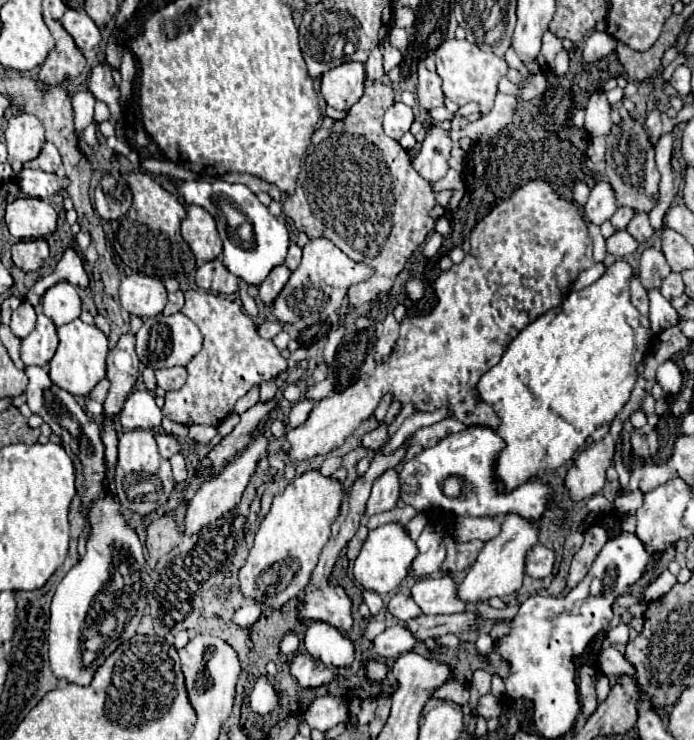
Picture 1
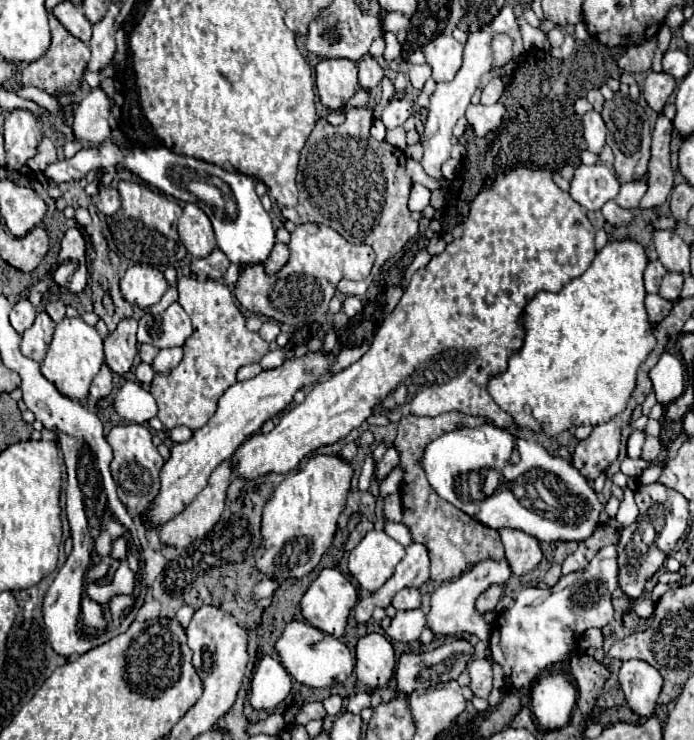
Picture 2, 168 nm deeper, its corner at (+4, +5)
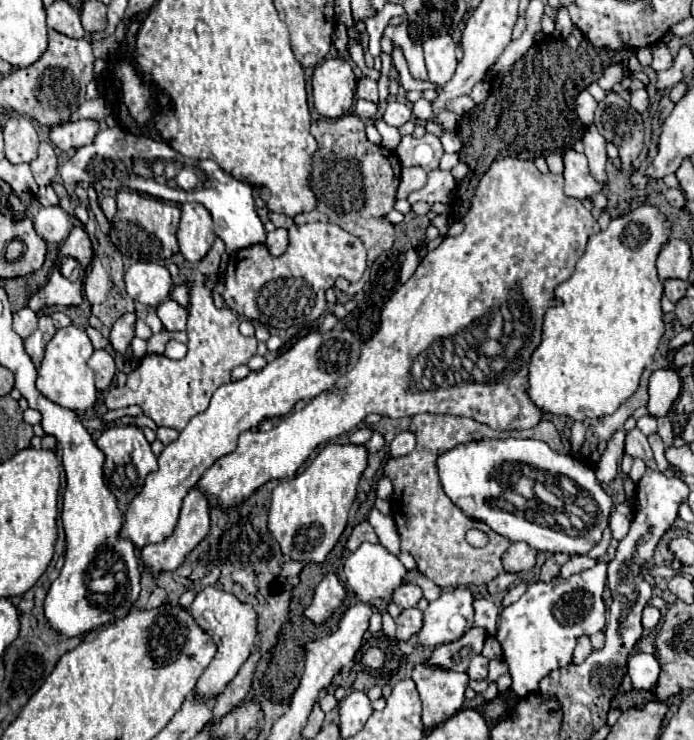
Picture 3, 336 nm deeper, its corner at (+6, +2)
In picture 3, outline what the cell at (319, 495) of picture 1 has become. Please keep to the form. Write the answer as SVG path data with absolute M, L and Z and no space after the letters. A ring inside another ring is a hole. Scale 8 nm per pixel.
M329 443L319 451L319 455L301 475L281 481L273 489L269 529L281 545L285 557L295 555L295 559L301 559L303 563L325 561L347 525L349 509L355 501L361 473L367 469L367 457L369 453L365 445Z

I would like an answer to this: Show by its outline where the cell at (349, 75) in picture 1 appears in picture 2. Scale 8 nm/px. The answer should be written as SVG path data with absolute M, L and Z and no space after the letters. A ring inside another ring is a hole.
M343 58L321 60L315 68L315 84L321 104L329 110L339 110L359 90L357 64Z

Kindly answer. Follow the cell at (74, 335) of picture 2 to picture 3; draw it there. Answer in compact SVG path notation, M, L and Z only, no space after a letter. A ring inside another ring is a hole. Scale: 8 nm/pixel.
M75 325L59 329L55 337L47 343L45 347L45 359L39 367L39 377L37 377L37 389L41 395L51 399L53 403L67 407L71 411L85 411L95 403L97 391L93 383L93 371L87 365L87 359L93 353L93 345L87 337L85 331L77 329Z

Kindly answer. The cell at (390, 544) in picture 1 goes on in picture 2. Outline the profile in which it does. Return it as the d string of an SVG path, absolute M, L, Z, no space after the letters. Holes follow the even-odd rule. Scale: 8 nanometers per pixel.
M371 530L349 554L349 572L361 588L375 592L391 576L399 560L405 556L405 546L387 536L383 530Z

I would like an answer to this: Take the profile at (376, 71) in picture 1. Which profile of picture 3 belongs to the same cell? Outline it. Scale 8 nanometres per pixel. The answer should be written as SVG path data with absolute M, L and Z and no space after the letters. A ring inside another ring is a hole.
M363 77L357 83L357 99L367 99L377 103L377 81L371 77Z

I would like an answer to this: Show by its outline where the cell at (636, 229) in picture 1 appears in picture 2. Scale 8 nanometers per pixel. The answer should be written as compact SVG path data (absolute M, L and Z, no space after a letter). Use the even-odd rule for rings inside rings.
M659 114L657 124L653 128L653 146L651 146L651 162L649 162L649 178L647 192L641 198L639 208L655 208L661 206L673 190L673 170L669 164L669 140L671 140L673 124Z

